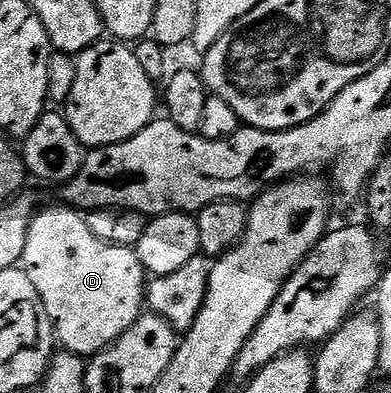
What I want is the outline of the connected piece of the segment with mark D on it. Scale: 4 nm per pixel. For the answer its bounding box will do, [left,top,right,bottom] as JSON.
[21,205,149,356]

